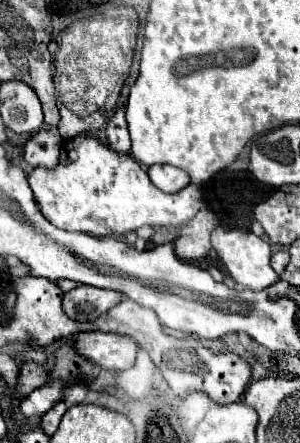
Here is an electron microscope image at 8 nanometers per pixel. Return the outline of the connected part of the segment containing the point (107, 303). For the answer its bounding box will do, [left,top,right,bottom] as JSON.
[63,285,119,321]

